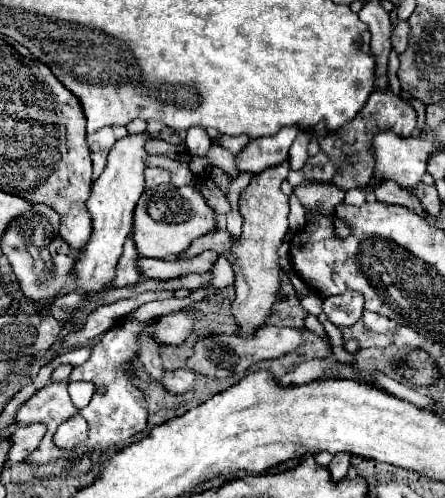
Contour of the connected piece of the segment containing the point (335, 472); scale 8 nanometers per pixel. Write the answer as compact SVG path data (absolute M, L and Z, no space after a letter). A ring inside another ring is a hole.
M339 452L339 454L335 454L335 456L333 456L331 464L327 466L327 468L329 468L329 472L331 472L331 480L333 480L333 482L339 482L339 480L347 474L349 460L351 460L351 456L349 456L349 454L345 454L345 452Z

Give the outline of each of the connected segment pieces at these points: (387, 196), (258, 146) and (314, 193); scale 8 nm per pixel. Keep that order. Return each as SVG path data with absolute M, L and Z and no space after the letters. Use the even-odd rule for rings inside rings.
M381 180L375 188L373 188L373 194L379 202L385 202L385 204L399 204L399 206L405 206L413 212L417 212L419 216L423 216L421 212L421 204L419 204L419 198L409 192L407 188L401 188L397 182L393 180Z
M281 128L275 136L251 140L243 152L237 154L237 166L241 172L259 174L287 160L287 152L297 138L299 128Z
M305 182L293 188L293 194L307 210L319 210L325 214L333 214L333 208L345 198L345 190L333 182Z

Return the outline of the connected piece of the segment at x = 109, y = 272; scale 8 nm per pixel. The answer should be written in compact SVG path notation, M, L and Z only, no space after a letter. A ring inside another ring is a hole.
M149 132L127 134L125 138L117 140L109 152L109 162L103 174L93 182L93 190L87 204L93 220L93 236L89 240L89 246L79 252L79 260L75 264L77 284L81 286L83 294L99 292L109 286L109 280L113 280L113 272L123 252L123 244L133 226L133 208L145 190L143 172L147 168L145 158L149 156L145 144L149 140L155 140L155 136L151 136Z

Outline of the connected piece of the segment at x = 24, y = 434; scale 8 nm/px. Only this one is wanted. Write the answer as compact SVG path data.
M27 424L19 426L11 436L9 436L9 452L7 452L7 462L5 466L11 468L13 464L23 462L33 450L39 448L39 442L45 434L43 424Z

